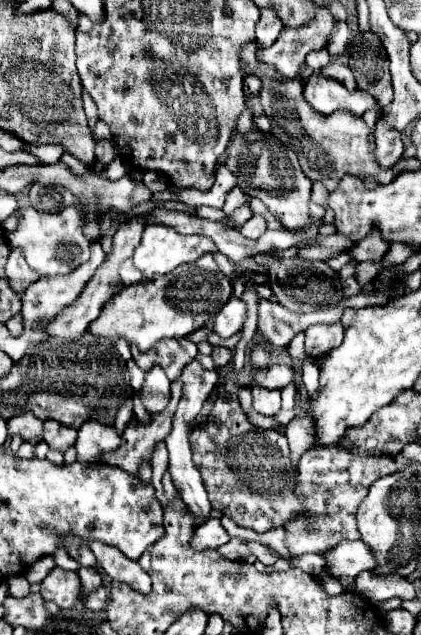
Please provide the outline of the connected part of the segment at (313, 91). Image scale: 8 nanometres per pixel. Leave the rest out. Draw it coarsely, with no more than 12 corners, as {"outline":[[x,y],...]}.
{"outline":[[310,76],[308,104],[320,114],[348,110],[362,116],[376,110],[372,94],[350,92],[340,82]]}

